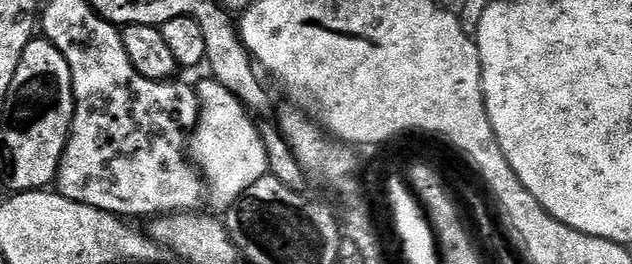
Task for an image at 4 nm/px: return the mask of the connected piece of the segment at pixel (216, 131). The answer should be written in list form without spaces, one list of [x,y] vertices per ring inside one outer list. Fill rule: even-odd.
[[[205,80],[196,85],[200,111],[198,125],[188,142],[188,157],[204,182],[209,204],[211,201],[219,211],[225,211],[252,187],[252,183],[256,183],[256,179],[267,176],[269,163],[255,118],[246,112],[232,91],[220,87],[218,81]]]

